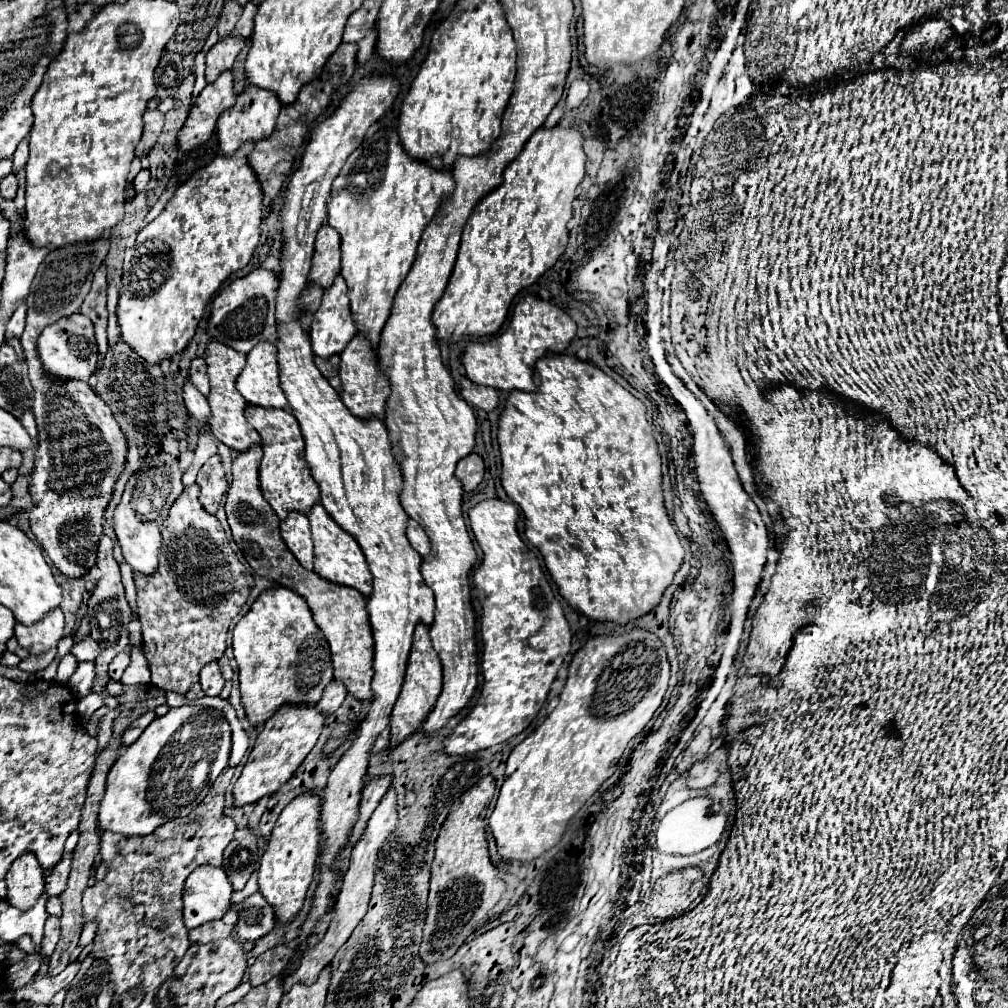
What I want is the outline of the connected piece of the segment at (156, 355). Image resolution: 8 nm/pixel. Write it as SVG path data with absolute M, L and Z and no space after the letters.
M245 142L231 158L219 154L205 168L197 170L175 190L163 212L139 232L135 246L125 252L121 294L117 304L119 332L121 340L147 364L159 364L161 360L173 358L187 348L209 300L233 272L249 264L259 244L263 194L259 190L259 180L247 166L247 156L253 146L253 142Z

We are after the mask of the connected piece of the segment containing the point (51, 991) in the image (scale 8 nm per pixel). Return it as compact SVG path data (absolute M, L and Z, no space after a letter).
M73 960L59 976L55 978L33 978L31 982L27 982L25 986L17 988L11 992L11 1000L19 1002L19 1000L27 1000L27 1002L35 1002L35 1004L49 1004L51 998L65 986L69 986L69 982L75 978L75 974L81 968L81 960Z

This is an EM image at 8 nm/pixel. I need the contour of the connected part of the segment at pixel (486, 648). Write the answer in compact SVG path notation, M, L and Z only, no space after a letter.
M499 498L483 500L469 510L471 530L475 540L483 550L483 564L473 574L475 592L483 606L481 612L481 640L483 640L483 656L481 656L481 672L483 672L483 688L475 708L469 716L453 728L453 734L445 742L447 754L469 754L491 748L499 742L505 742L517 734L521 734L533 718L543 708L549 688L571 650L571 630L563 616L561 604L555 600L551 586L541 570L541 564L535 552L521 540L517 532L519 510L513 502L505 502Z

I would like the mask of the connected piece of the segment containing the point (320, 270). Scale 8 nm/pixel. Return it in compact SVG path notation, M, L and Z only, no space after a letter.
M323 224L317 232L315 240L315 254L309 272L309 284L317 284L323 289L329 288L340 272L341 250L338 232Z

